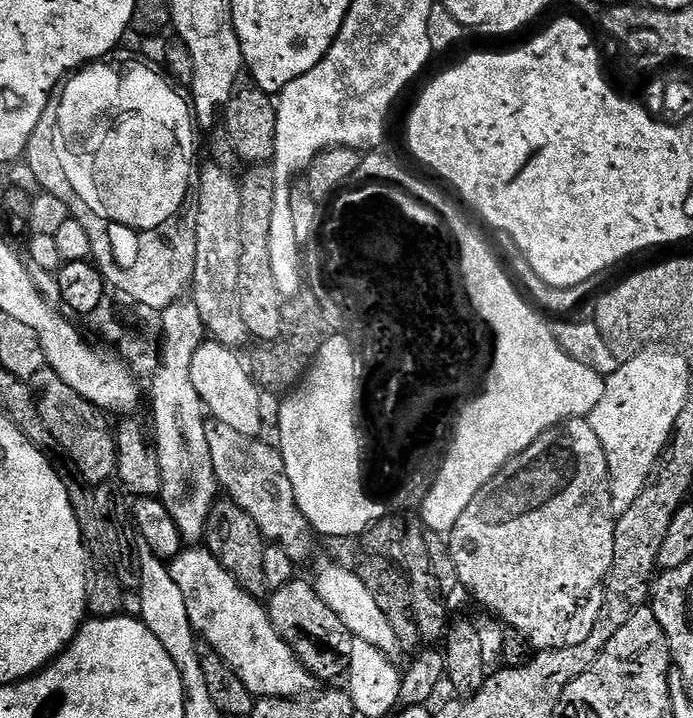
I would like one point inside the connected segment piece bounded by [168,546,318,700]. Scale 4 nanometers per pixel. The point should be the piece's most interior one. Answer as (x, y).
(236, 627)

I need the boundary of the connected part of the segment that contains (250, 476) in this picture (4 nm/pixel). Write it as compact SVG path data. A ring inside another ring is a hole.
M212 426L206 431L210 462L214 468L216 483L222 489L223 495L250 516L254 526L269 545L277 544L284 551L281 553L291 560L293 565L300 566L312 552L314 536L306 517L296 505L279 451L273 445L271 448L262 441L263 439L243 436L238 434L238 430L223 426Z

